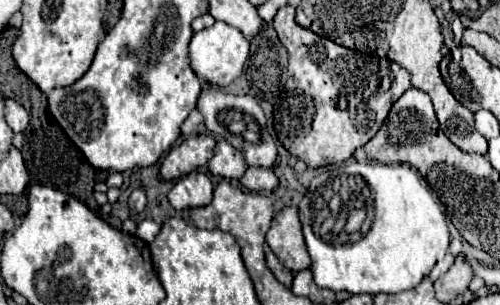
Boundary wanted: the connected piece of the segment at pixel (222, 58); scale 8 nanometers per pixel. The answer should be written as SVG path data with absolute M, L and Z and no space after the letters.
M215 21L215 25L211 25L209 29L195 33L189 47L191 69L195 71L195 75L217 87L225 87L231 81L235 81L241 75L247 57L249 57L249 41L239 29L227 25L225 21Z

